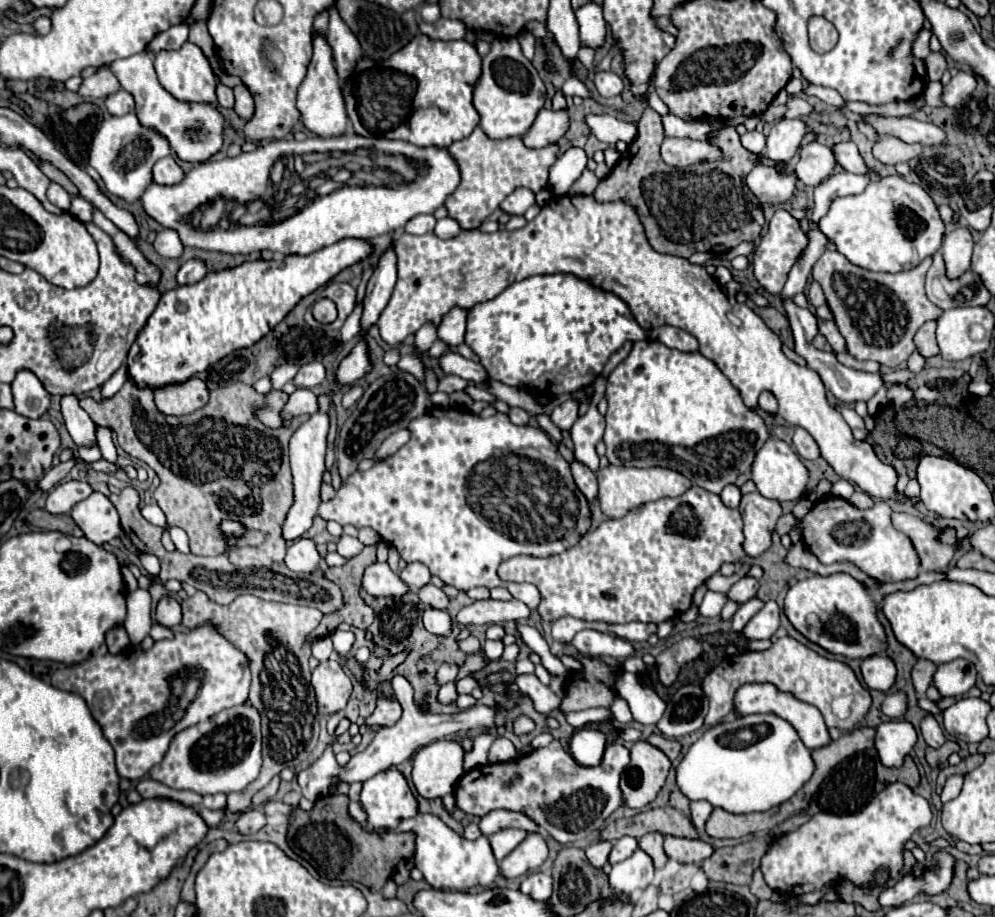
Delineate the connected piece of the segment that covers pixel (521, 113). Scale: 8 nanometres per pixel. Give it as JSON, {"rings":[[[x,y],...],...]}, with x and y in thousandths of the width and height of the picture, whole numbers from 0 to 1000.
{"rings":[[[519,41],[496,44],[490,61],[484,63],[484,83],[476,94],[476,118],[482,124],[482,137],[494,153],[525,150],[539,131],[549,111],[549,94],[535,68],[525,59]]]}

